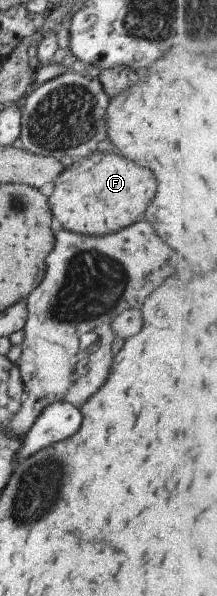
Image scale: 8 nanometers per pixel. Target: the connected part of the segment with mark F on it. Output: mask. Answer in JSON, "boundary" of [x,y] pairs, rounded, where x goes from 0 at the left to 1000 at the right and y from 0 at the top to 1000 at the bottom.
{"boundary":[[[424,253],[359,270],[332,270],[258,295],[244,310],[217,341],[249,374],[373,394],[488,394],[608,376],[673,352],[719,322],[691,285],[507,253]]]}

